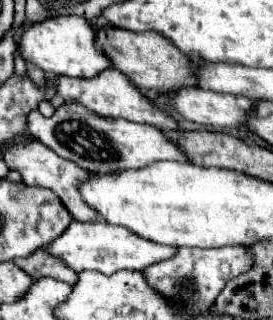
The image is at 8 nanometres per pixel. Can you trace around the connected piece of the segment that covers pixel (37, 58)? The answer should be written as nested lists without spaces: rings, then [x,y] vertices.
[[[54,16],[54,18],[46,18],[46,20],[40,20],[40,22],[32,22],[32,24],[26,22],[20,44],[18,44],[18,52],[20,52],[24,62],[36,64],[44,72],[48,72],[48,76],[58,74],[58,76],[88,78],[88,76],[96,76],[96,72],[110,68],[108,58],[94,48],[94,28],[88,24],[86,18],[80,18],[80,16]]]

